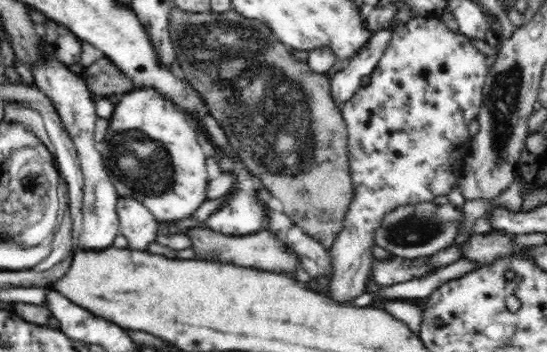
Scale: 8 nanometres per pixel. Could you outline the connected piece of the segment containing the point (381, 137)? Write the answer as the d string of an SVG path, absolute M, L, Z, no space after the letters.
M419 17L407 21L403 25L399 25L393 31L393 36L389 40L387 50L383 52L383 56L379 59L377 68L372 71L371 82L364 87L359 87L357 92L347 101L342 104L342 115L347 129L347 154L349 159L349 171L351 171L351 180L353 181L353 200L349 211L347 211L344 219L344 226L339 232L339 235L332 243L329 249L333 260L334 276L330 278L327 288L327 296L331 297L337 303L350 304L351 299L363 294L365 291L365 282L369 280L370 270L372 268L374 247L374 235L377 229L381 227L385 216L388 212L395 211L398 207L404 205L417 205L419 202L431 202L437 196L445 196L458 186L461 168L464 165L464 157L467 155L472 138L469 135L469 124L474 118L477 118L482 101L482 90L484 80L489 68L485 55L481 53L471 43L471 39L461 33L451 31L447 24L436 17Z

